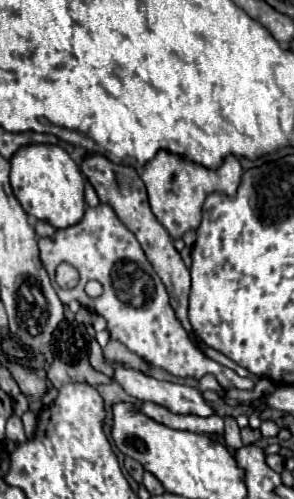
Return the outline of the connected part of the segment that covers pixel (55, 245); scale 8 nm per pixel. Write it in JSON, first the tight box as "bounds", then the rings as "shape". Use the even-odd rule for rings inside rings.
{"bounds":[39,205,253,391],"shape":[[[109,205],[89,207],[89,209],[85,211],[83,221],[81,221],[79,225],[69,227],[69,229],[61,229],[61,231],[57,231],[53,237],[39,239],[39,251],[41,251],[41,261],[43,261],[49,277],[51,277],[51,283],[53,283],[59,299],[61,299],[65,305],[75,299],[75,301],[79,301],[83,307],[87,307],[87,309],[95,311],[97,315],[105,317],[105,319],[107,319],[107,331],[109,331],[111,339],[113,339],[113,341],[121,341],[129,351],[137,353],[137,355],[139,355],[143,361],[147,361],[149,365],[161,367],[161,369],[169,371],[169,373],[175,375],[175,377],[201,379],[203,375],[211,373],[211,375],[215,375],[215,379],[219,381],[219,385],[221,385],[223,389],[249,389],[249,391],[253,389],[253,381],[251,381],[251,379],[239,377],[235,371],[231,371],[231,369],[223,367],[221,363],[205,357],[205,355],[193,345],[193,341],[189,339],[187,331],[179,325],[179,321],[177,321],[177,317],[175,317],[175,313],[173,313],[173,309],[171,309],[171,305],[169,305],[167,291],[165,291],[161,279],[157,277],[157,273],[153,271],[153,267],[149,265],[149,261],[145,259],[139,241],[137,241],[135,235],[117,219],[117,215],[113,213],[113,209],[111,209]],[[63,261],[65,261],[65,263],[71,263],[71,265],[79,271],[79,275],[81,275],[79,285],[77,285],[75,289],[69,289],[69,291],[61,289],[61,287],[55,283],[55,269],[57,269],[57,265],[63,263]],[[93,279],[103,285],[103,295],[97,297],[97,299],[87,297],[85,291],[83,291],[85,283],[87,283],[87,281],[93,281]]]}

